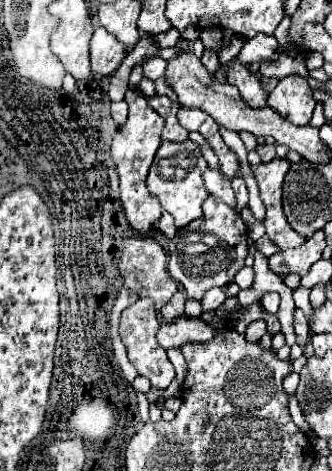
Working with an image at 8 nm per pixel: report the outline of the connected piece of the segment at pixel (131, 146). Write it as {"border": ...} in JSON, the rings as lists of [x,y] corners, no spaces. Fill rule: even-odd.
{"border":[[[129,90],[125,96],[125,102],[129,104],[129,118],[127,118],[127,124],[123,128],[119,128],[113,138],[111,156],[117,166],[117,174],[119,174],[119,194],[121,194],[121,204],[123,204],[127,222],[133,230],[147,236],[149,230],[153,230],[157,226],[157,222],[163,214],[163,208],[159,206],[159,202],[155,202],[151,198],[151,194],[147,194],[147,184],[145,184],[149,166],[155,158],[157,148],[161,146],[159,136],[163,130],[163,118],[159,118],[159,114],[155,114],[151,110],[151,106],[147,106],[147,98],[143,94],[139,94],[137,90]]]}

